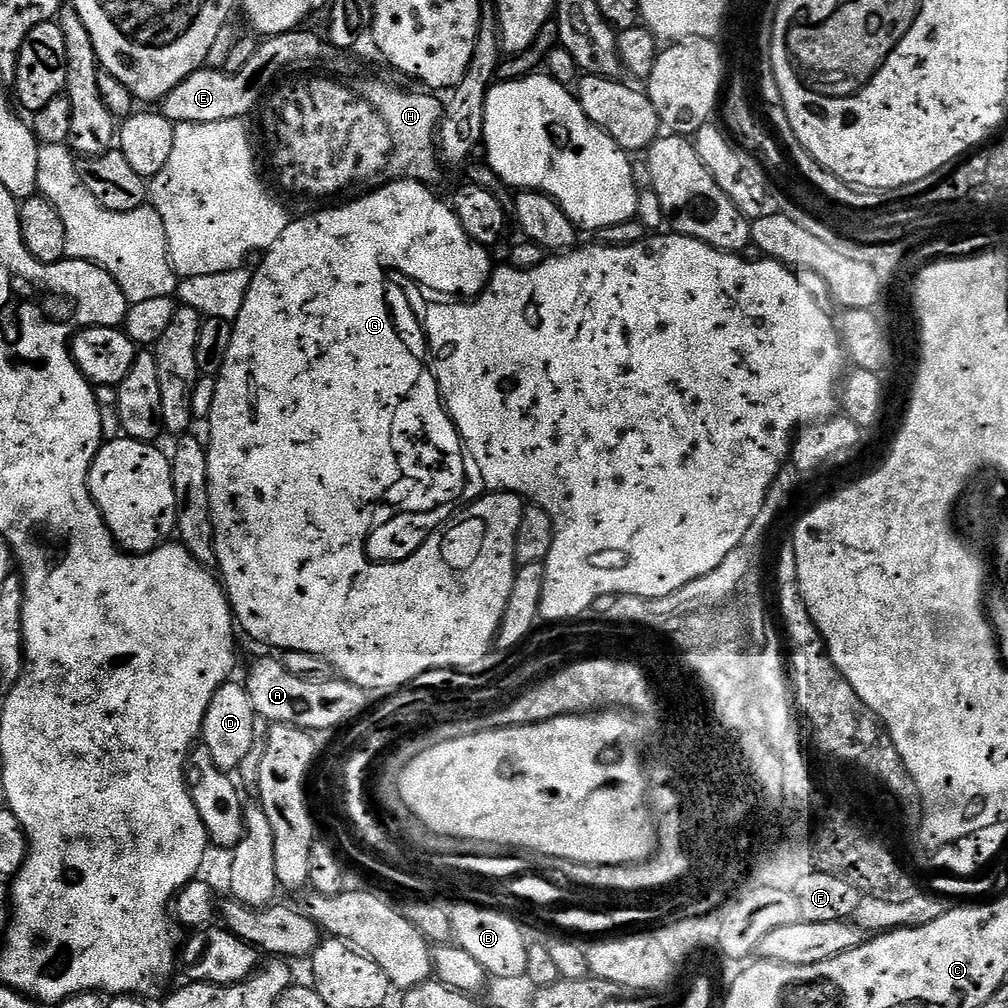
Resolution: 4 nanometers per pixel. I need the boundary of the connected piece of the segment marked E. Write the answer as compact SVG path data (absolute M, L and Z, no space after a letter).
M304 31L283 32L261 39L254 50L254 58L250 58L250 62L246 62L246 66L242 66L242 70L237 72L203 67L199 72L190 74L164 97L162 114L175 125L226 122L247 117L247 112L265 99L266 93L273 87L271 84L275 76L282 75L287 68L292 68L295 64L320 60L330 52L329 45L321 37L320 41L314 33Z

